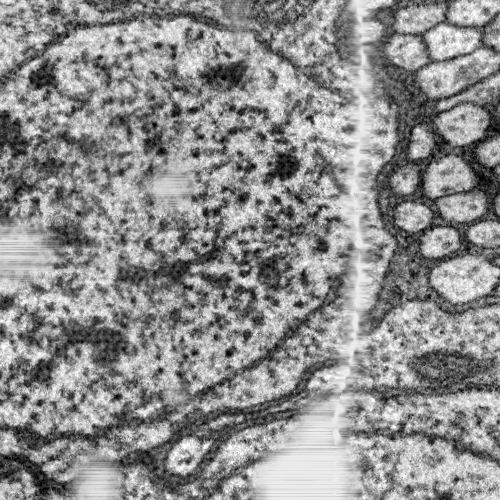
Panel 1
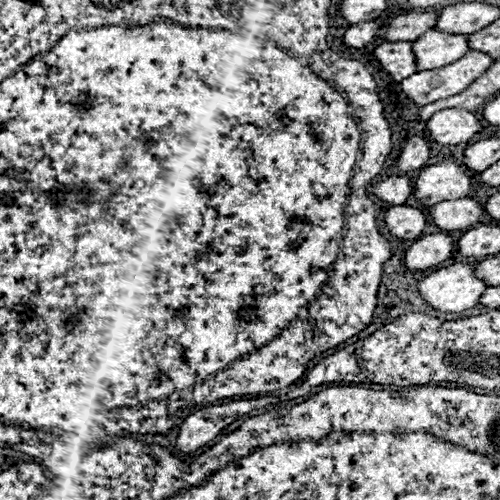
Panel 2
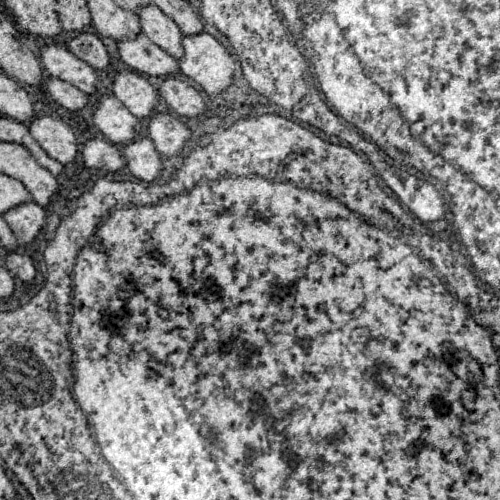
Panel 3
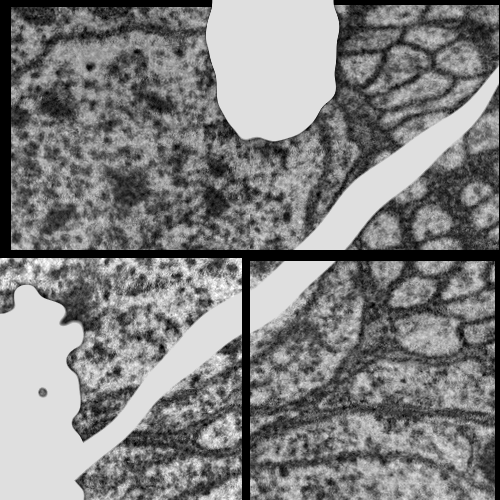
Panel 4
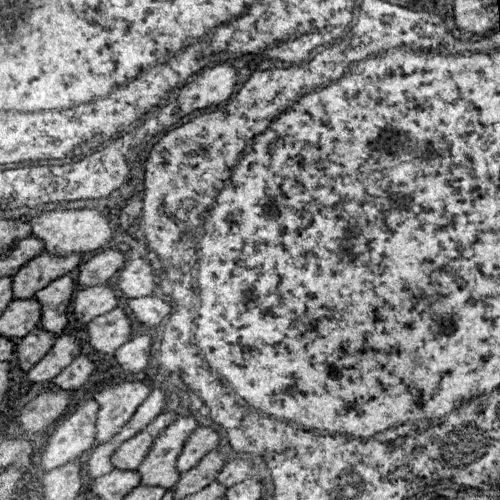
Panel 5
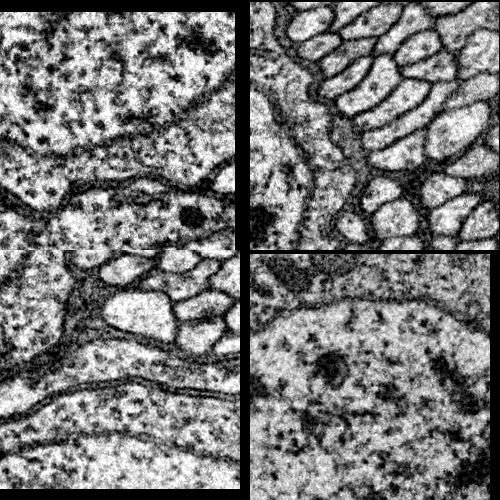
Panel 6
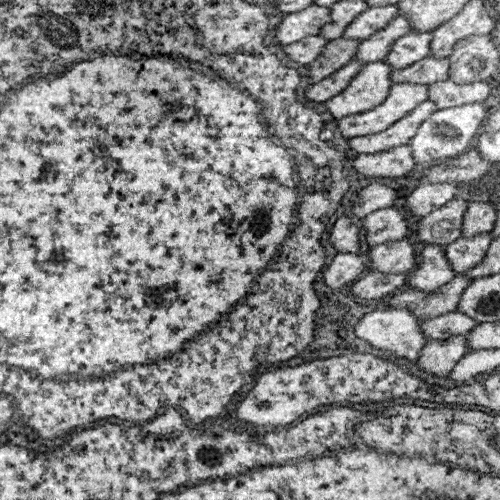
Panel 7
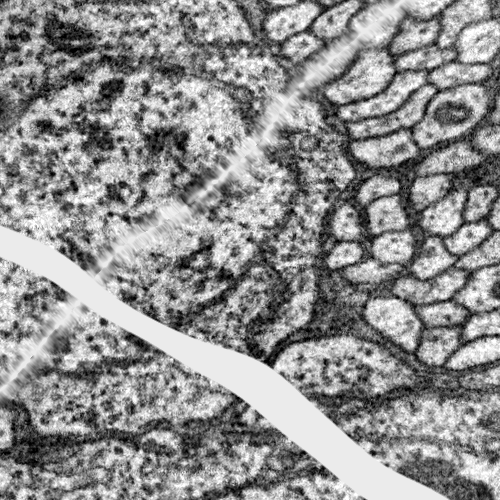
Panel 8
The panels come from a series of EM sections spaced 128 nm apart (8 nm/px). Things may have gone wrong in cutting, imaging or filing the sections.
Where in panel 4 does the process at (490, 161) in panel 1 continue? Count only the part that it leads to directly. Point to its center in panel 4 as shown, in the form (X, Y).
(473, 194)

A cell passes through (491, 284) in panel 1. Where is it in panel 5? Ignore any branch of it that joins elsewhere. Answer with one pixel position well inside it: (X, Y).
(63, 231)

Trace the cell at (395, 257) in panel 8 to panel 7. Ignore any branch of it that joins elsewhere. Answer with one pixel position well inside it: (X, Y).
(395, 256)

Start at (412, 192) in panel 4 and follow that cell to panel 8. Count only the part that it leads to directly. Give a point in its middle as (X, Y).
(378, 186)

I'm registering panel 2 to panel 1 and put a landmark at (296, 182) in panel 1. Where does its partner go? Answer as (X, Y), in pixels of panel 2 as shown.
(298, 172)

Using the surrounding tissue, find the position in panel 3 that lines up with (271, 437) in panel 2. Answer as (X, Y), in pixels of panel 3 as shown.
(409, 140)

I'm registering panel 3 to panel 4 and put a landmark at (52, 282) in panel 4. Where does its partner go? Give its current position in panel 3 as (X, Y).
(365, 401)

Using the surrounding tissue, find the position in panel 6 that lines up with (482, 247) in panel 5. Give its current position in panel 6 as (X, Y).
(267, 440)

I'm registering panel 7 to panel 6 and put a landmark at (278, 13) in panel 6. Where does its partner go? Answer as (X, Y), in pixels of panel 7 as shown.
(280, 11)

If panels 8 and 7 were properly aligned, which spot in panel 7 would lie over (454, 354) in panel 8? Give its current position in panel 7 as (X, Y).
(442, 372)

